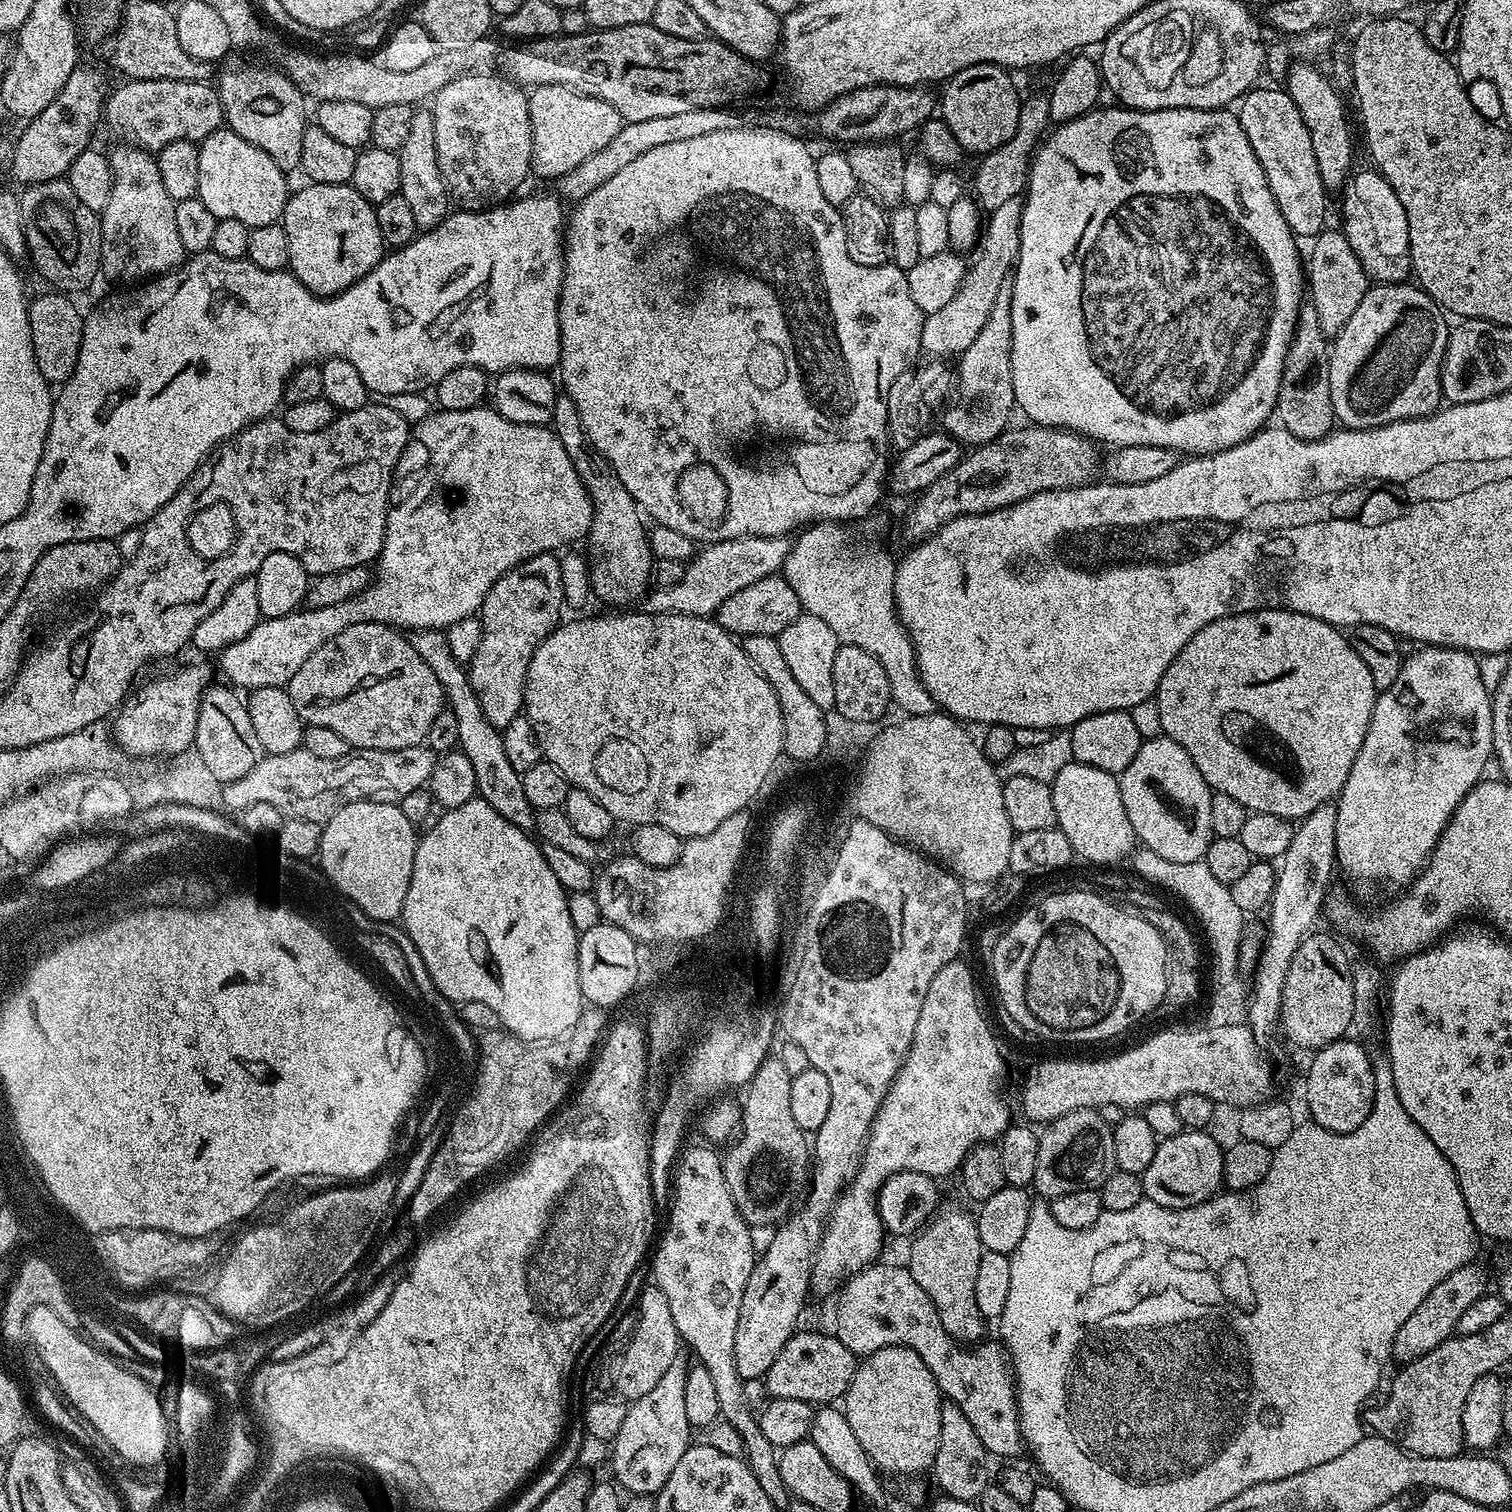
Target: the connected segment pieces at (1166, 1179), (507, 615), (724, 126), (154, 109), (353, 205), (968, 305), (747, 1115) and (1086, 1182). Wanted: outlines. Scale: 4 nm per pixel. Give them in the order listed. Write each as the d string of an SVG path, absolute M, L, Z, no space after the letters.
M1183 1130L1172 1137L1161 1139L1154 1150L1154 1159L1142 1173L1144 1195L1167 1208L1189 1208L1211 1200L1221 1191L1224 1182L1224 1148L1208 1130Z
M550 552L511 568L486 594L478 613L482 642L478 642L478 654L474 654L466 671L482 714L493 727L503 730L515 716L521 715L530 658L534 658L540 643L560 627L560 611L565 608L560 556Z
M728 106L699 108L686 110L686 114L670 114L666 118L646 118L646 122L621 123L618 134L614 134L607 146L602 146L602 150L590 154L590 158L583 162L578 162L578 166L573 166L566 174L555 177L555 195L565 201L578 202L586 198L586 194L598 190L602 182L614 178L614 174L619 174L629 162L634 162L634 158L642 158L646 150L654 150L654 146L666 146L666 142L683 142L686 138L698 138L698 134L714 134L714 130L738 130L745 127L743 114L731 112L732 110Z
M128 80L107 97L102 116L124 139L121 141L131 141L153 154L170 146L170 142L204 140L224 124L219 91L211 83L199 80Z
M305 183L305 188L300 188L291 193L288 197L288 204L284 208L282 223L286 230L286 238L290 241L290 258L288 259L288 268L292 275L298 278L298 282L302 282L302 286L306 286L306 290L310 290L315 296L336 296L339 292L345 292L350 286L354 286L354 282L361 280L366 274L370 274L370 270L374 270L374 266L378 266L378 262L384 259L386 255L386 245L382 234L378 230L378 218L376 210L366 198L362 198L362 194L358 194L358 190L354 190L351 183L347 184L314 184Z
M1015 196L1010 198L1010 202L1002 202L1002 206L991 209L987 215L982 239L978 244L980 254L976 261L973 264L971 261L967 267L960 289L954 294L954 298L950 298L950 302L946 302L946 306L942 306L942 310L934 310L925 315L920 346L925 353L932 355L930 357L959 357L981 332L990 310L994 307L994 301L998 298L998 286L1002 286L1002 282L1009 279L1016 259L1020 256L1023 209L1023 199Z
M779 1055L765 1058L743 1089L738 1135L722 1156L730 1194L742 1218L756 1230L787 1220L810 1184L810 1140L790 1114L792 1078Z
M1095 1108L1070 1110L1039 1133L1038 1166L1032 1184L1044 1198L1071 1194L1073 1190L1099 1189L1112 1172L1117 1171L1114 1158L1113 1125L1107 1124Z

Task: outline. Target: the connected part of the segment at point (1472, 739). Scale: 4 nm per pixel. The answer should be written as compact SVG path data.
M1421 647L1411 657L1405 659L1400 668L1398 679L1376 697L1374 714L1370 718L1370 726L1366 730L1366 738L1362 741L1362 750L1358 750L1358 758L1354 758L1354 766L1350 766L1350 774L1342 786L1336 805L1336 868L1348 880L1361 884L1364 888L1400 888L1411 885L1420 875L1428 858L1436 849L1440 835L1446 830L1450 818L1456 813L1456 807L1466 798L1466 794L1475 784L1479 784L1485 775L1484 767L1493 759L1492 750L1492 698L1493 693L1482 684L1479 674L1479 659L1471 652L1460 648Z

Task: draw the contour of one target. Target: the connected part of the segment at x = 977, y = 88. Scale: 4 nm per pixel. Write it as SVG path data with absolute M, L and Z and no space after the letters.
M975 64L966 66L966 70L954 74L943 85L944 93L938 96L938 112L965 153L992 152L1014 138L1022 96L1016 93L1016 84L1008 76L1011 76L1009 69L998 64Z

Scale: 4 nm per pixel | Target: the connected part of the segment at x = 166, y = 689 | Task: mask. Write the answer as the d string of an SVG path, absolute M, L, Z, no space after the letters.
M188 664L169 676L160 676L142 688L135 689L134 695L119 709L115 717L114 735L117 744L132 756L166 756L173 758L177 753L191 749L196 742L196 727L198 726L198 710L204 697L204 691L213 683L212 668L208 664Z

